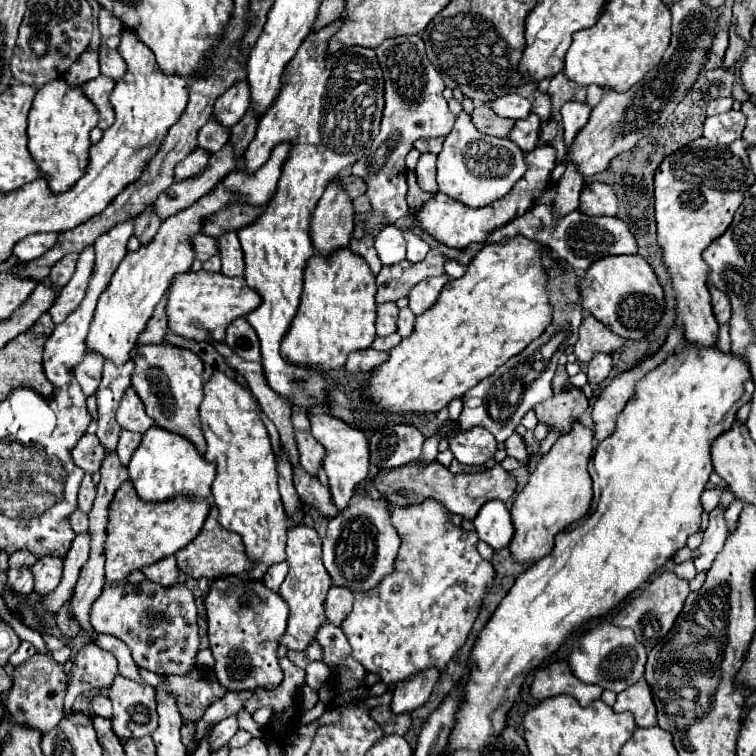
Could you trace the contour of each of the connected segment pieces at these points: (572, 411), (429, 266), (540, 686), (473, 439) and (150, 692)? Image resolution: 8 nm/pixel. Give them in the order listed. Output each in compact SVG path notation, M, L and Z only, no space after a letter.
M559 365L553 377L553 397L533 407L539 423L545 423L549 429L559 429L561 433L567 433L571 429L571 421L579 419L589 405L581 389L565 389L567 379L569 375L565 373L565 367Z
M429 251L427 259L417 265L411 265L409 261L403 261L393 269L389 269L389 265L383 265L381 273L377 275L377 303L407 297L415 283L443 273L443 255L439 251Z
M551 663L535 671L529 693L537 701L565 693L565 695L573 695L581 705L589 705L591 701L601 697L603 689L599 685L585 685L583 681L579 681L567 669L567 663Z
M473 427L449 439L449 449L459 463L483 465L495 455L497 441L483 427Z
M117 675L109 689L109 699L113 701L113 733L121 741L141 739L155 731L155 689Z

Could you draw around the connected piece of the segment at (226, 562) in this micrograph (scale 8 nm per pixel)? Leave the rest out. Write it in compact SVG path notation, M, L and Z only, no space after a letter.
M213 505L207 519L205 519L205 525L203 529L199 531L199 535L189 543L185 545L183 549L179 549L175 553L175 559L177 559L177 567L191 579L201 579L201 577L207 577L209 581L215 581L219 577L229 577L229 575L237 575L237 577L243 577L245 571L249 571L251 567L251 561L245 559L245 547L241 543L241 537L237 533L231 533L227 529L223 529L217 521L217 507Z

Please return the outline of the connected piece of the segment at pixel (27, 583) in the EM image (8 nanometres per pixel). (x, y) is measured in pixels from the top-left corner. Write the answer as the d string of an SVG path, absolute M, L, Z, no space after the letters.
M29 567L9 569L7 571L7 585L9 589L17 589L17 593L29 595L33 591L33 573Z

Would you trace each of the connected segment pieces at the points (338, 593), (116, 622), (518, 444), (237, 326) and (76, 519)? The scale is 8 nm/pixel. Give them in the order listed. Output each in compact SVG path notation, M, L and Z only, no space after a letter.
M331 587L325 599L325 617L333 625L341 625L343 619L351 613L353 607L353 593L343 587Z
M153 581L105 585L91 607L91 625L97 633L119 637L131 649L135 663L147 671L183 675L195 667L195 655L199 651L197 607L191 591L181 583L171 587Z
M513 433L505 441L505 451L507 451L507 457L513 457L517 461L527 461L529 459L529 453L525 451L525 441L517 433Z
M245 317L235 319L227 327L227 339L225 343L245 361L261 361L261 349L257 345L257 333L253 333L253 327Z
M77 509L77 511L69 517L69 521L71 521L71 527L73 527L75 533L85 533L85 529L87 529L87 515L85 515L83 511Z

